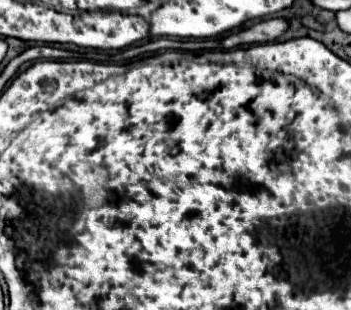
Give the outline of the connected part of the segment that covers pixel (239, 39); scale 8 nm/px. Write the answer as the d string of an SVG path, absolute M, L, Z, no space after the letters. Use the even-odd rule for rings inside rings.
M268 19L260 21L248 29L242 29L238 33L230 33L226 39L222 39L222 49L232 49L240 45L254 45L254 43L270 43L282 37L288 31L290 23L286 19Z

